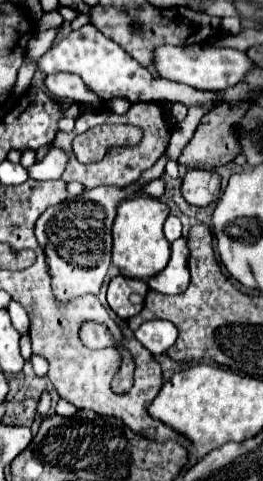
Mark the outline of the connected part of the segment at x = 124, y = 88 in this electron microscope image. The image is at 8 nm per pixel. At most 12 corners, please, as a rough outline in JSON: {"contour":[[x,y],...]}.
{"contour":[[93,25],[71,31],[39,61],[77,73],[105,103],[115,97],[215,99],[211,91],[153,77]]}

